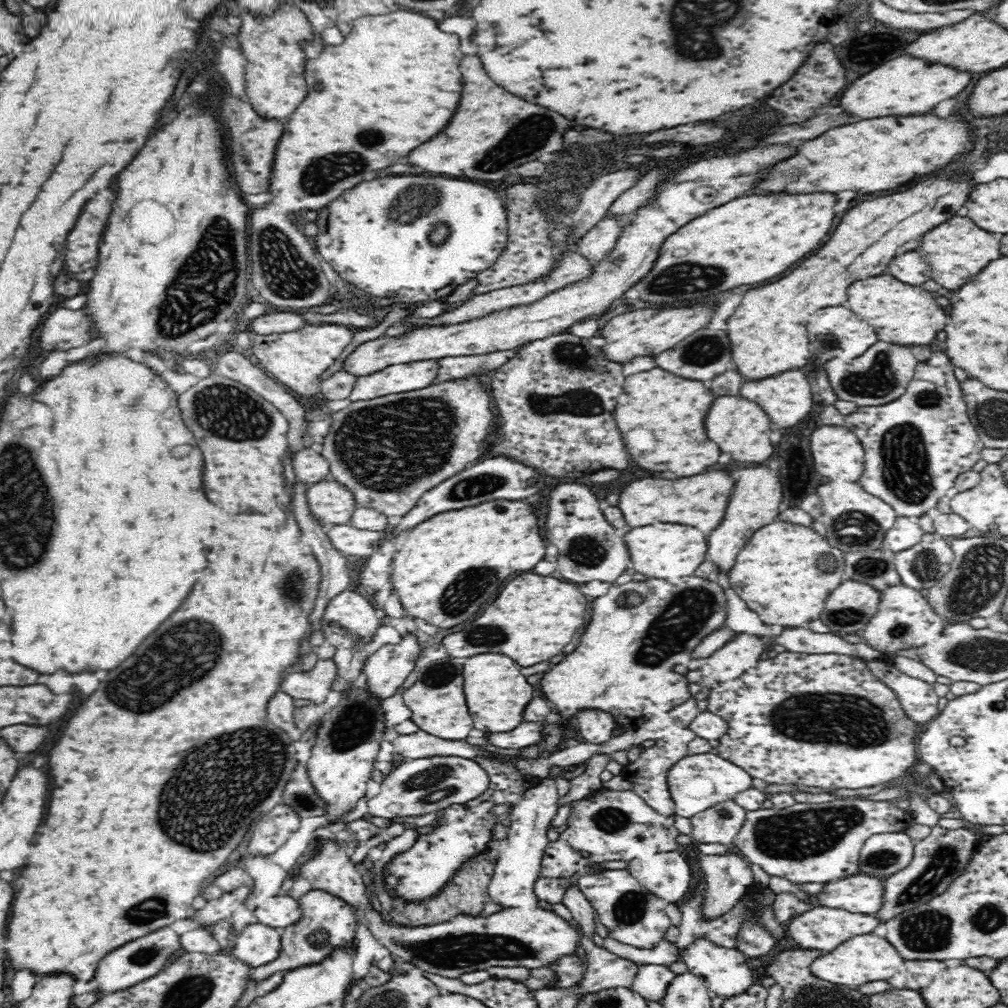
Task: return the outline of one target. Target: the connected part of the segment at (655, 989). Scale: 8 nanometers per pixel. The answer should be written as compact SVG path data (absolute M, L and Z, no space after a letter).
M643 964L639 966L631 988L646 1000L658 1001L675 975L669 966Z

